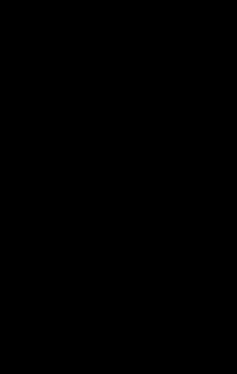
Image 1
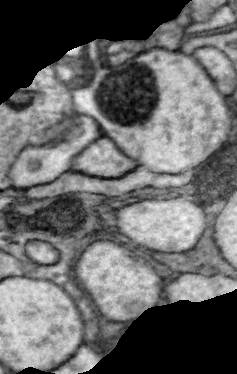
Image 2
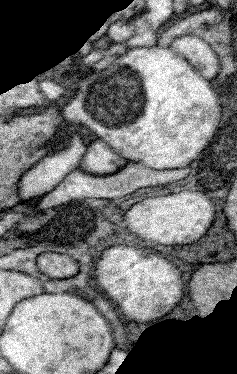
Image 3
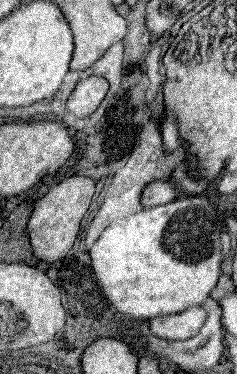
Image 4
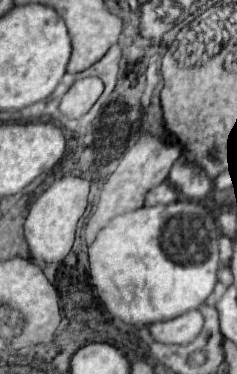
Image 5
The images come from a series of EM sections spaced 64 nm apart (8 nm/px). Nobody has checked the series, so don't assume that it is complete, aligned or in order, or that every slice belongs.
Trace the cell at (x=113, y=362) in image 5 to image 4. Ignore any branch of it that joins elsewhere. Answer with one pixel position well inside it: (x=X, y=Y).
(x=112, y=368)

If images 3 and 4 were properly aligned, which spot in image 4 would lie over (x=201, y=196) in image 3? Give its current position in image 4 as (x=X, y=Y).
(x=64, y=250)

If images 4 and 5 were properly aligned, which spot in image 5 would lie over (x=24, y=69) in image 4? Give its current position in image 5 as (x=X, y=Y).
(x=23, y=68)

